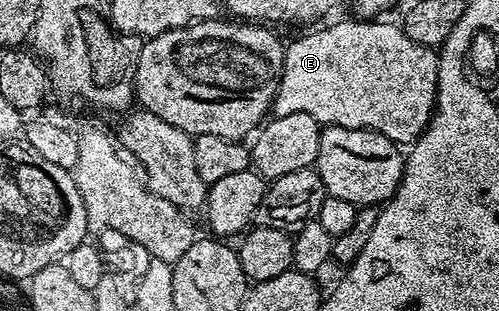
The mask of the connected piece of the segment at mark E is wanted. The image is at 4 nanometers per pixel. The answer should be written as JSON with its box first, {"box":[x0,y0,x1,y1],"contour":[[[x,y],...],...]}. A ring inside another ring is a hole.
{"box":[272,18,439,145],"contour":[[[359,18],[351,19],[340,20],[337,24],[325,23],[323,26],[313,27],[311,30],[308,30],[313,30],[313,32],[308,32],[305,36],[298,37],[292,45],[289,43],[285,47],[284,69],[282,70],[282,78],[276,91],[276,97],[272,103],[272,112],[277,116],[285,116],[286,114],[310,114],[310,118],[317,120],[321,126],[337,124],[338,126],[346,126],[347,128],[368,128],[371,132],[377,132],[386,138],[390,138],[393,145],[411,145],[413,142],[419,140],[421,134],[426,130],[426,126],[432,121],[433,112],[436,111],[436,83],[438,82],[439,55],[433,49],[414,42],[404,33],[403,27],[399,23],[380,24],[384,22],[369,22]]]}

